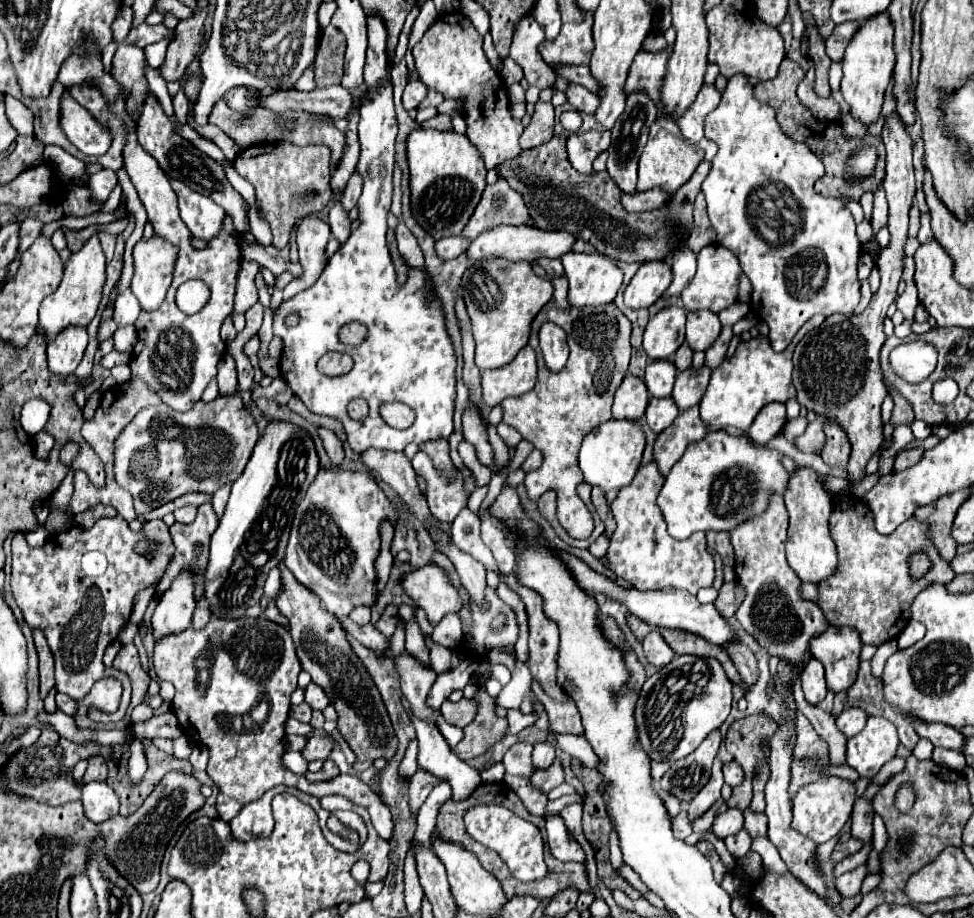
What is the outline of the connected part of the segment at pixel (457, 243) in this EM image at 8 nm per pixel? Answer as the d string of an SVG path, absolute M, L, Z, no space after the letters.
M443 237L435 243L435 251L441 259L455 259L461 253L465 253L469 247L469 241L465 237Z

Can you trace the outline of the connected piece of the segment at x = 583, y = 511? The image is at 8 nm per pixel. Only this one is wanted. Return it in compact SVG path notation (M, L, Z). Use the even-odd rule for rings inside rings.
M553 277L553 297L551 301L537 313L531 323L529 345L537 351L537 367L539 377L535 389L525 395L509 397L501 403L503 407L503 423L513 425L523 439L533 443L543 453L543 465L525 475L525 491L531 501L537 501L547 489L559 489L559 515L561 527L575 539L587 539L593 531L591 515L585 503L579 499L575 487L583 481L583 475L577 465L577 453L583 437L603 421L611 419L613 395L621 381L627 375L629 359L631 359L631 321L617 309L615 303L603 307L585 307L573 309L567 303L567 279ZM553 321L561 329L565 329L571 357L559 373L551 373L539 349L537 333L541 323Z

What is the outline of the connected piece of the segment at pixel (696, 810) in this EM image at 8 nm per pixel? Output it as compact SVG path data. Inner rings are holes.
M715 759L713 763L713 775L709 779L709 783L695 795L695 799L689 803L689 821L695 821L697 817L701 817L717 799L721 799L721 787L723 787L723 773L721 773L723 763L719 759Z

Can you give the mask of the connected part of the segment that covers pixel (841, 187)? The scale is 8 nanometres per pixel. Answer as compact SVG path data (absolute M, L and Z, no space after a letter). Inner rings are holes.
M783 59L781 67L779 67L779 73L777 77L773 77L771 81L759 81L753 89L753 97L761 103L767 103L769 107L775 109L777 113L777 123L779 127L795 141L803 141L811 147L811 151L817 153L817 157L821 157L823 165L825 165L825 177L815 185L815 191L823 197L839 197L841 191L847 191L849 187L853 189L861 189L863 193L865 191L875 191L875 187L881 183L883 177L875 177L873 183L869 181L855 181L855 179L845 179L845 167L847 167L847 161L849 161L849 155L853 153L853 149L857 149L857 145L851 145L849 139L843 135L841 131L841 125L839 123L825 120L815 120L815 117L809 113L809 109L797 99L797 85L799 81L805 77L805 71L791 59ZM831 124L831 125L829 125Z

